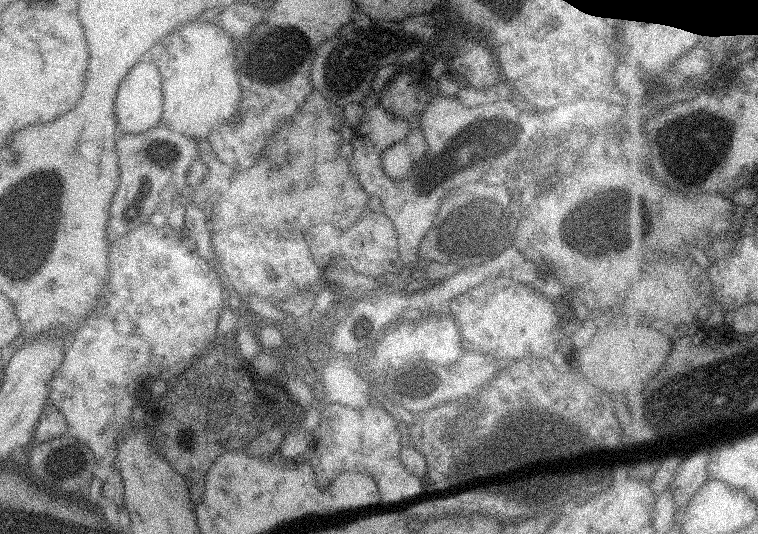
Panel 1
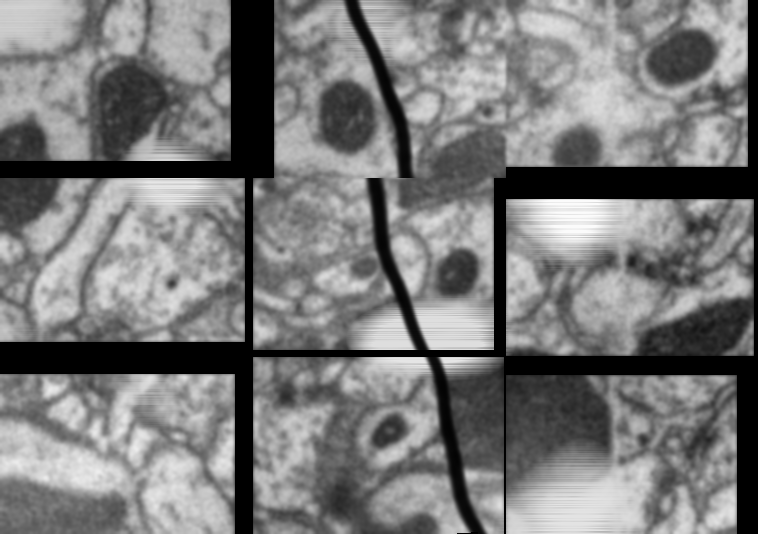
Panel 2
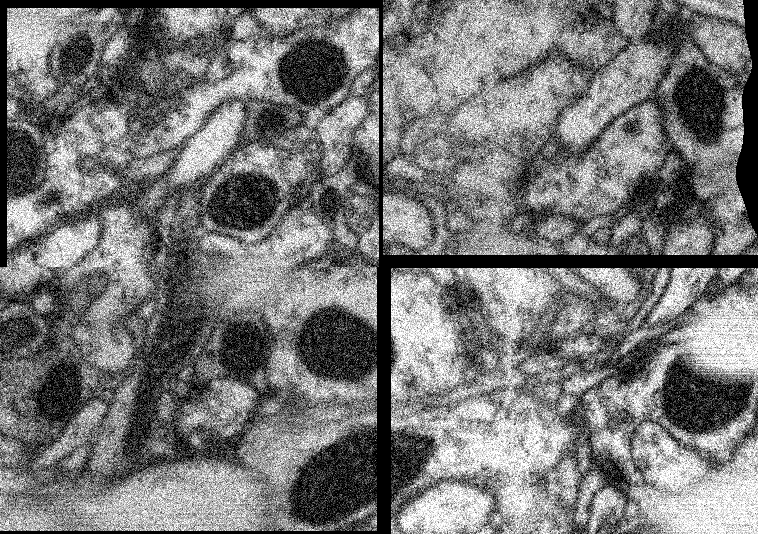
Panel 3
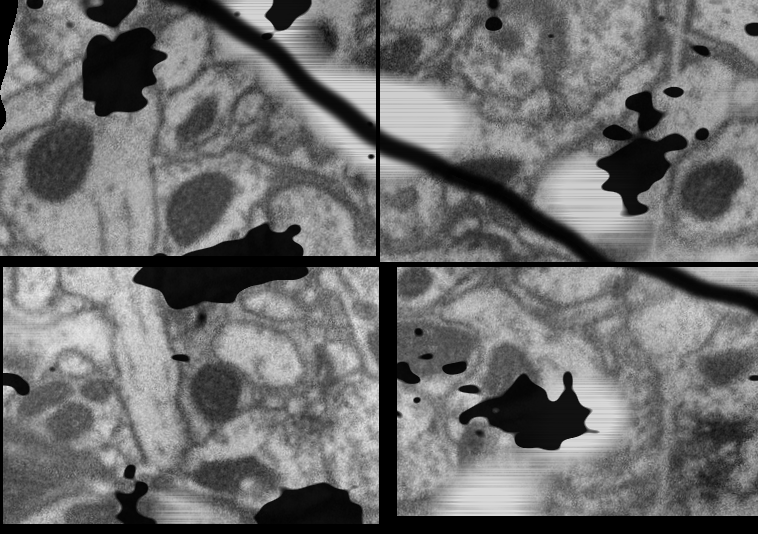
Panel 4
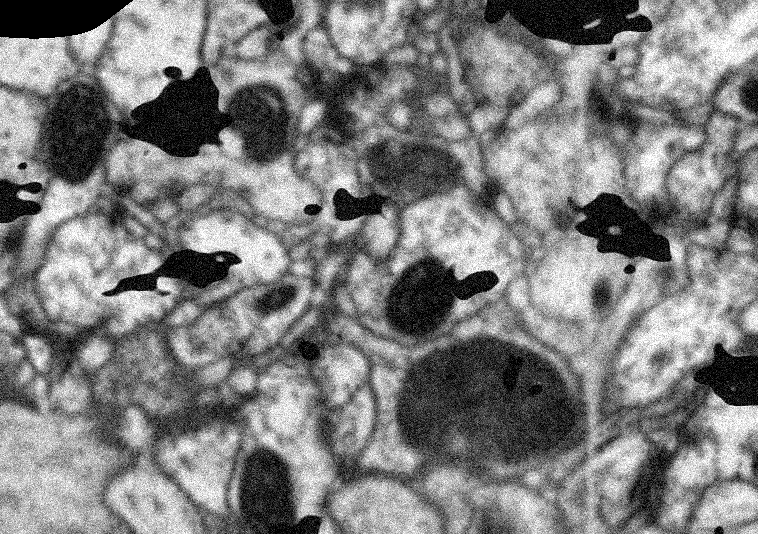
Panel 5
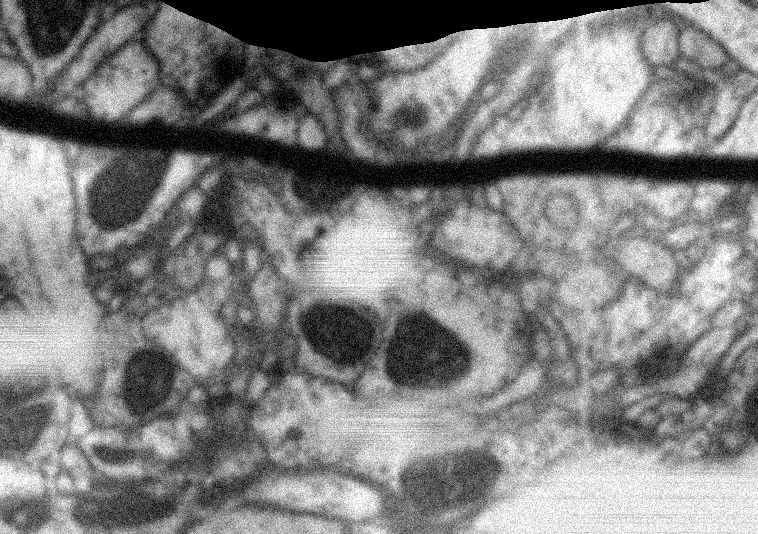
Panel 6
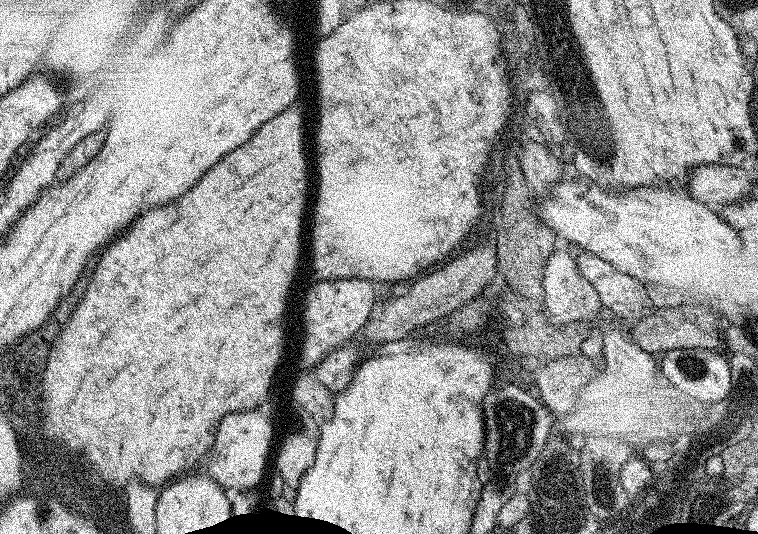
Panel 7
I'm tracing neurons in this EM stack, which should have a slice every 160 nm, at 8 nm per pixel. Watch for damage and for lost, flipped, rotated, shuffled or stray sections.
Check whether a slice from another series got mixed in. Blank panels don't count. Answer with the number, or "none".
7

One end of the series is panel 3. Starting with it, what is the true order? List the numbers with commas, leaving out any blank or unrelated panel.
3, 6, 4, 1, 2, 5

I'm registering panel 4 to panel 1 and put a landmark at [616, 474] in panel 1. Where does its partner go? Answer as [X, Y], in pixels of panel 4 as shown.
[659, 488]

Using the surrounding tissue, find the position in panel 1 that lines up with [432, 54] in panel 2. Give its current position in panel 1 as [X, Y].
[428, 105]

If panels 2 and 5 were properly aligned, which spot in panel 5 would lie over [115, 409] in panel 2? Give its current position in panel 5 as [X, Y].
[69, 398]

